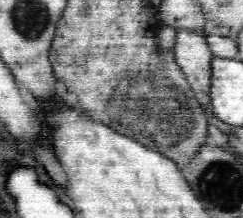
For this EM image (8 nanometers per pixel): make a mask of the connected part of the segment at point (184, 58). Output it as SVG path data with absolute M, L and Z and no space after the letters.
M177 30L173 52L176 52L177 63L187 76L197 101L214 115L208 95L211 87L211 62L215 54L212 42L203 36L197 31Z

